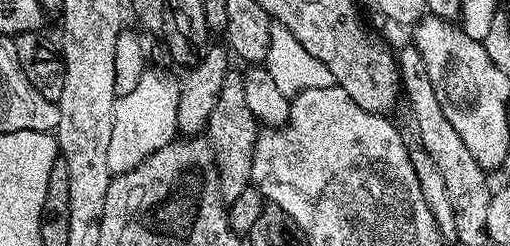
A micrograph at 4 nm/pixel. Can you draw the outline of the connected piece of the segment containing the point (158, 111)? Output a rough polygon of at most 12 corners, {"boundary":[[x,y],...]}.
{"boundary":[[148,70],[114,102],[111,173],[179,135],[179,81]]}

